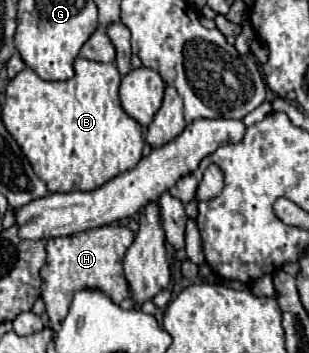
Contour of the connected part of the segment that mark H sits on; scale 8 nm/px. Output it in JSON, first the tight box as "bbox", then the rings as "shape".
{"bbox":[40,224,134,326],"shape":[[[120,224],[100,226],[66,238],[50,238],[46,242],[48,256],[40,270],[42,300],[46,304],[46,314],[54,326],[58,326],[62,318],[66,318],[70,302],[78,290],[102,290],[116,304],[128,298],[128,284],[122,272],[122,262],[132,242],[134,232],[128,226]]]}

